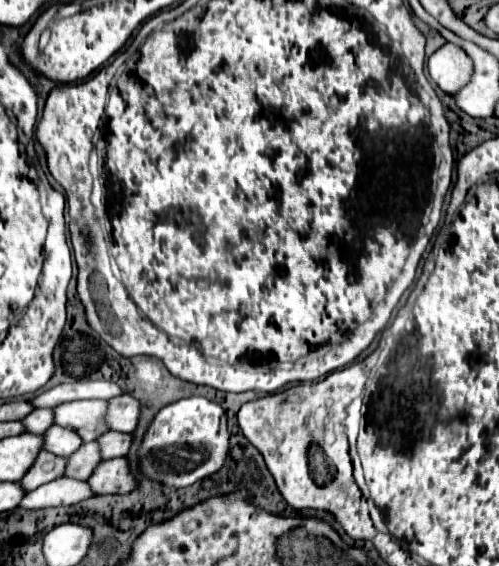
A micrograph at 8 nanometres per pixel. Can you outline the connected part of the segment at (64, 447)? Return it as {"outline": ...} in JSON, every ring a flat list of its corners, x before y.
{"outline":[[51,426,45,432,45,450,57,454,57,456,65,456,69,458,79,446,83,444,83,440,79,438,79,434,75,434,73,430,61,428,61,426]]}

